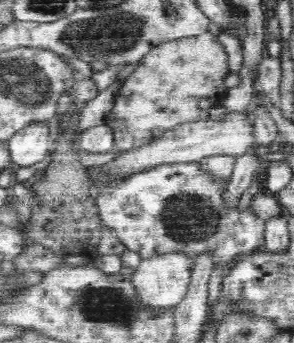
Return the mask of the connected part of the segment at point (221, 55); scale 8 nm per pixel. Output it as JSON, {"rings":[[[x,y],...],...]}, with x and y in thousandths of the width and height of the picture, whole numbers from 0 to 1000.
{"rings":[[[714,93],[619,108],[520,137],[517,149],[459,192],[449,219],[415,242],[388,286],[384,315],[357,341],[357,362],[388,385],[395,434],[425,443],[463,429],[490,429],[503,411],[599,364],[707,347],[711,324],[680,321],[680,289],[704,283],[724,300],[748,297],[779,262],[762,245],[762,230],[786,207],[755,122],[741,117],[738,102]]]}

